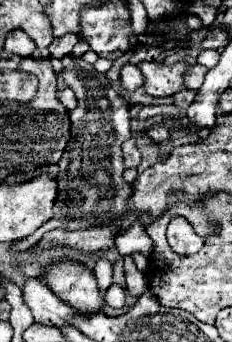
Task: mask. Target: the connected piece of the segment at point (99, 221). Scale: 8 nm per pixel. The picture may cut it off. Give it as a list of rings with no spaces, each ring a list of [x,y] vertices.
[[[65,55],[61,59],[61,79],[75,91],[77,107],[69,111],[71,117],[71,141],[59,161],[57,175],[57,199],[53,205],[53,217],[41,225],[35,235],[41,239],[53,229],[89,229],[103,227],[109,219],[121,221],[131,211],[131,185],[123,179],[125,161],[121,145],[131,137],[129,133],[129,101],[109,83],[109,79],[95,71],[83,57]]]

